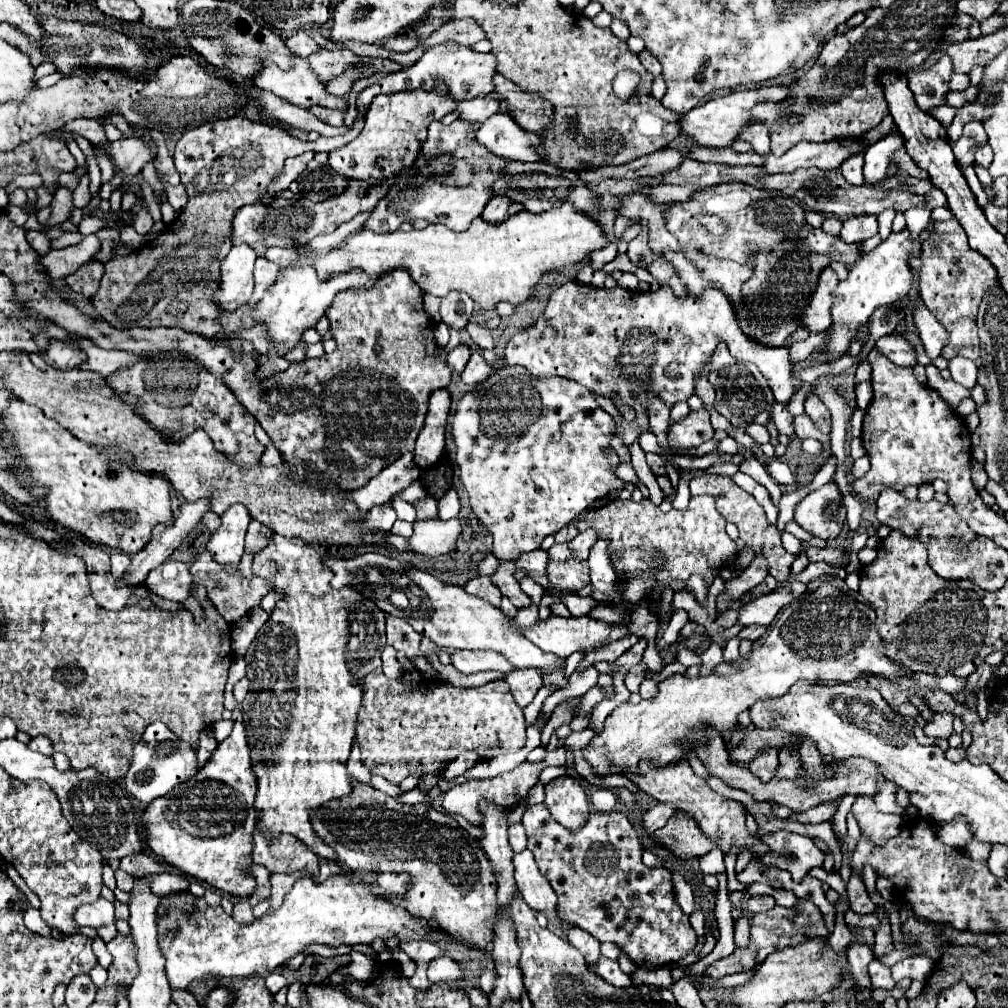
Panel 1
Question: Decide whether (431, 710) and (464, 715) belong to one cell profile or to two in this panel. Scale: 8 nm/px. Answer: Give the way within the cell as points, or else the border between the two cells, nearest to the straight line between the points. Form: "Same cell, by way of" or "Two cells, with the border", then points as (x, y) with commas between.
Same cell, by way of (452, 714)

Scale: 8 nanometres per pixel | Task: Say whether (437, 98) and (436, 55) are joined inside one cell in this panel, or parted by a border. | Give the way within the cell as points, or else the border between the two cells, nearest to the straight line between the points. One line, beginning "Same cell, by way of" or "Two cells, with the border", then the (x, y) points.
Two cells, with the border (383, 94), (394, 94), (403, 90), (432, 90), (440, 80), (447, 85), (450, 97), (457, 101)

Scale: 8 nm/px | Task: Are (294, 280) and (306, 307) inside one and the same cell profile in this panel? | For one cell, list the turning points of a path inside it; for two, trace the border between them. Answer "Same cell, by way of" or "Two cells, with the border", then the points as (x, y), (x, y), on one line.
Same cell, by way of (308, 293)

